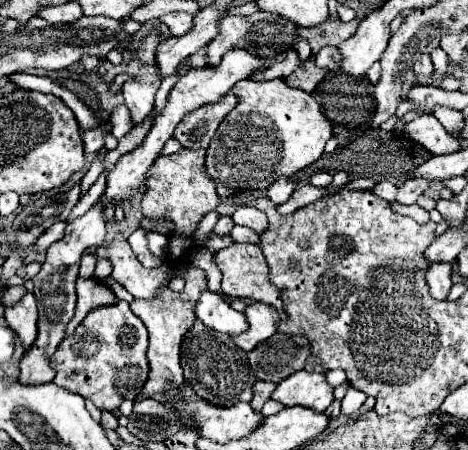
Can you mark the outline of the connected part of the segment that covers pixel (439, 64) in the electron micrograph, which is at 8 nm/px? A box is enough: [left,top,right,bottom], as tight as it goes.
[430,48,448,86]

